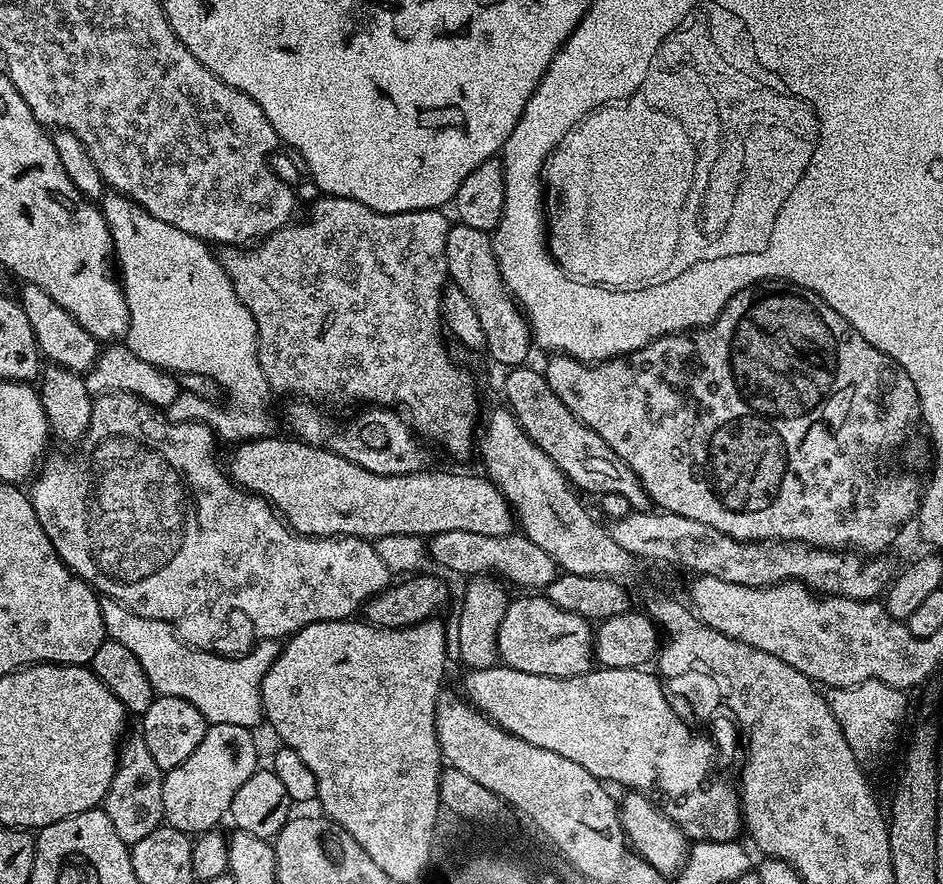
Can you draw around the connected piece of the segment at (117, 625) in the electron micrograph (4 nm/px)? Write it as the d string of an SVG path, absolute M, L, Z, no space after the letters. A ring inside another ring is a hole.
M101 599L102 622L107 639L122 642L146 670L150 686L157 696L186 698L192 706L198 706L209 725L233 724L243 728L255 729L264 715L262 706L262 678L270 666L280 657L282 647L278 640L256 640L253 648L245 656L231 660L216 652L204 652L191 648L177 636L172 625L164 620L142 618L134 614L117 600Z

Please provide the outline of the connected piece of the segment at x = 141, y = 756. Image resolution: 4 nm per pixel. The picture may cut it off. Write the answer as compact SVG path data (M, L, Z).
M136 734L133 740L123 741L118 767L110 790L104 796L102 807L106 814L110 814L110 822L114 822L114 830L118 830L118 838L122 838L124 844L131 846L142 842L146 834L161 827L164 820L162 806L164 774L165 769L160 768L158 762L154 762L154 757L150 755L143 735Z

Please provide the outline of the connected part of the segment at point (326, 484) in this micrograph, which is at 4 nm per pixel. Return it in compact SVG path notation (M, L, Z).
M279 434L270 436L260 436L257 440L245 440L237 443L236 449L232 452L228 464L226 460L226 471L234 484L246 489L247 492L253 492L255 496L261 496L263 500L268 501L273 509L282 517L285 524L292 531L297 532L299 536L359 536L369 542L375 542L382 536L393 536L394 534L406 534L407 536L418 536L421 538L431 538L442 534L446 530L470 530L470 534L486 534L487 536L510 536L514 532L514 509L508 503L501 492L496 489L494 482L489 480L487 475L467 476L464 472L411 472L405 476L383 476L374 474L354 462L350 462L346 457L334 454L325 448L316 448L313 444L305 444L303 440L287 438L283 440Z

